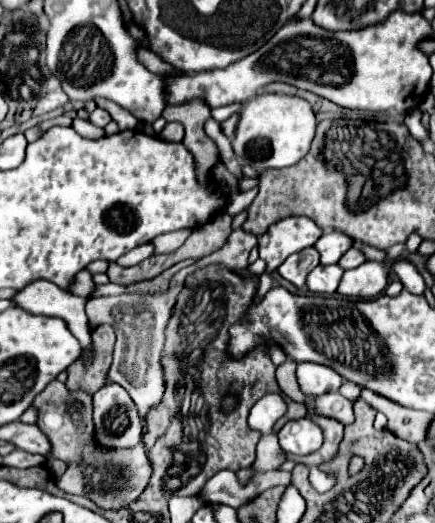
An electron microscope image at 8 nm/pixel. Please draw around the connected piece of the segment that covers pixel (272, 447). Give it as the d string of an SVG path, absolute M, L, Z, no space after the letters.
M264 434L262 440L258 442L258 458L250 468L242 468L236 472L236 478L242 486L250 484L252 476L260 472L270 472L270 470L280 470L280 466L286 462L286 452L280 448L278 438L274 434Z

